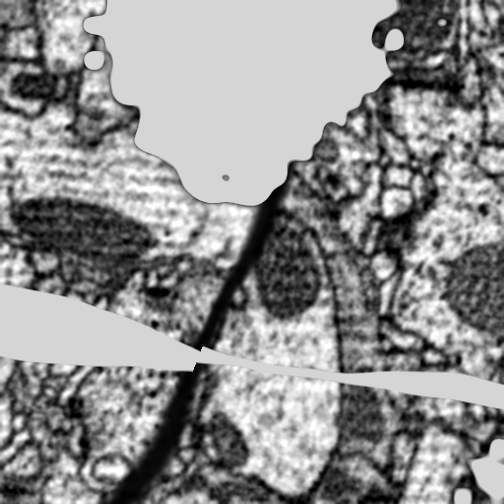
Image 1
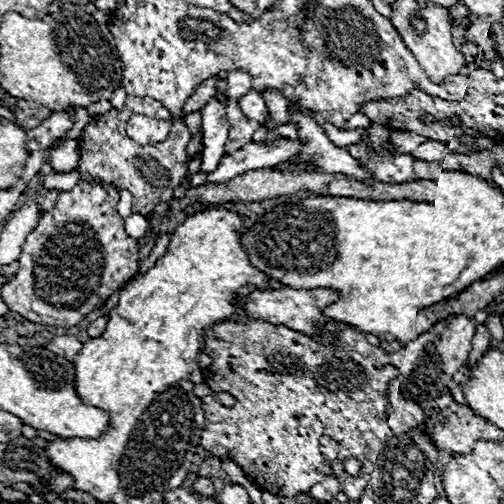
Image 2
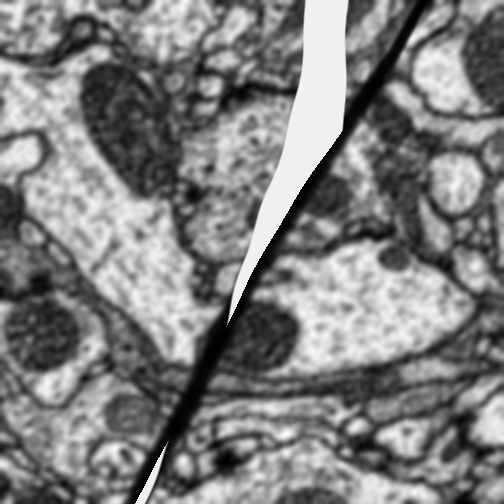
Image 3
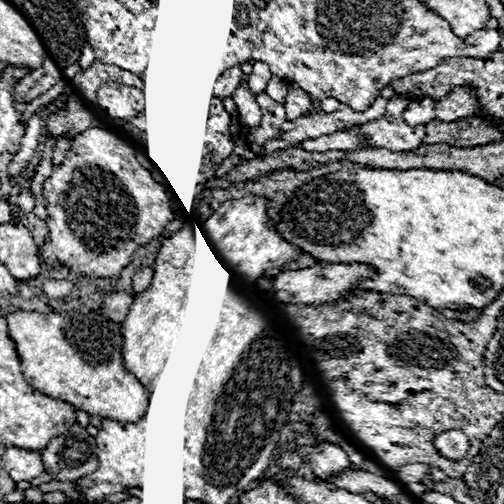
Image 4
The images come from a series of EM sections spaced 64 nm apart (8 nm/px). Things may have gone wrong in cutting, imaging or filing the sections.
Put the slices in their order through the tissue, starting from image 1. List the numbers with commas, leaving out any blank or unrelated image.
1, 3, 4, 2

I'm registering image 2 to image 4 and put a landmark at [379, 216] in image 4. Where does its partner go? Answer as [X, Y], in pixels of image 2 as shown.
[339, 248]

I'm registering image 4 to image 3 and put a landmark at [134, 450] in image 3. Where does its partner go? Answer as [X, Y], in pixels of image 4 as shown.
[136, 112]

